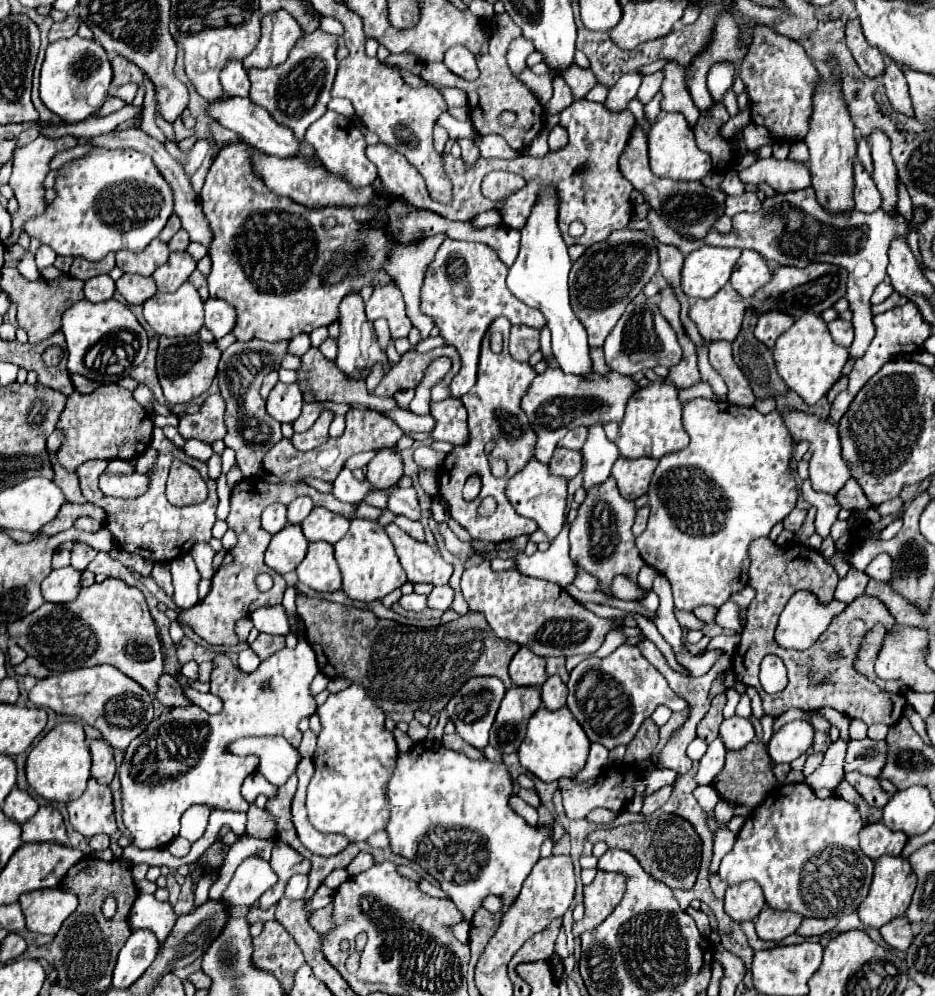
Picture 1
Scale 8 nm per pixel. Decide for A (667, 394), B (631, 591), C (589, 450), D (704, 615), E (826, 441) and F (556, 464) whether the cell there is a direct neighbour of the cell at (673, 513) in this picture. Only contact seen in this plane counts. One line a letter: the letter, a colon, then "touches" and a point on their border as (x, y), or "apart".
A: touches (685, 432)
B: apart
C: apart
D: touches (704, 604)
E: touches (788, 428)
F: apart

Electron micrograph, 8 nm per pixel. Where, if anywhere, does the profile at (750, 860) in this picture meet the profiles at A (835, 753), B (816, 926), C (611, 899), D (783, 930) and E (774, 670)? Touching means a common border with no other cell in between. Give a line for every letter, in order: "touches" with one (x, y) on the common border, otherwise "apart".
A: touches (808, 785)
B: touches (821, 918)
C: apart
D: touches (786, 910)
E: apart

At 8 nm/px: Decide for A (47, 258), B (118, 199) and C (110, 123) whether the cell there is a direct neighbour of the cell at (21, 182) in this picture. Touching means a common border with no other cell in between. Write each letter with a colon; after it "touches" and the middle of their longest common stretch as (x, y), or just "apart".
A: apart
B: touches (33, 217)
C: touches (59, 137)

